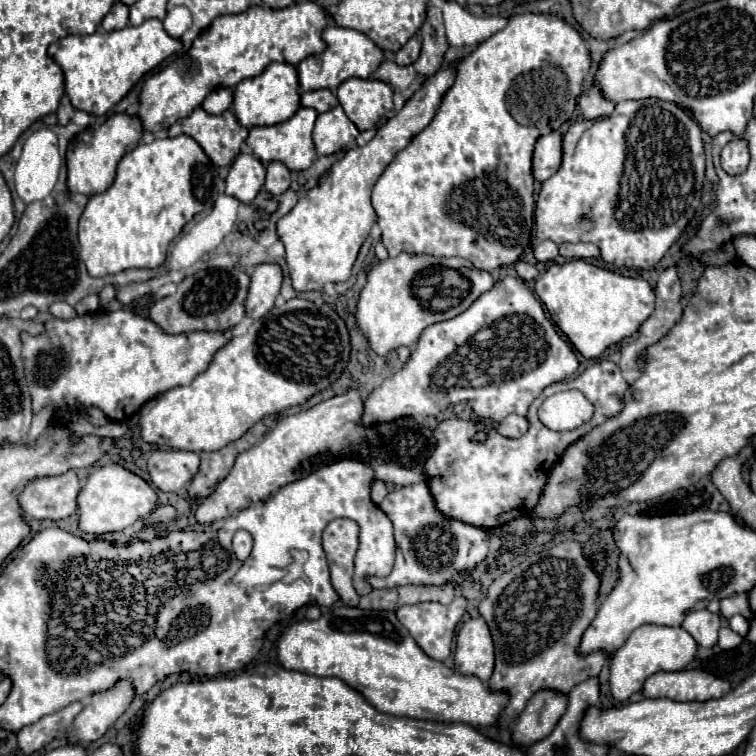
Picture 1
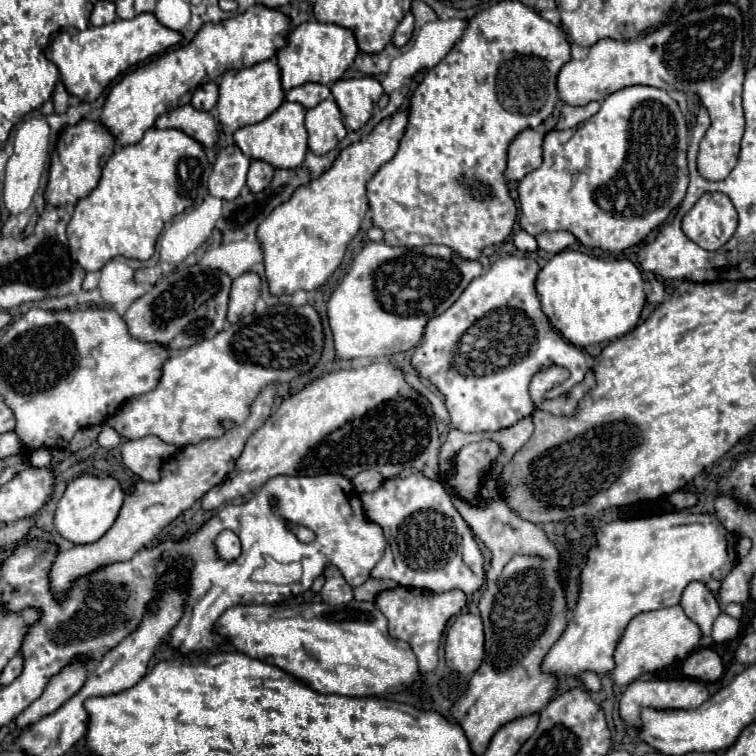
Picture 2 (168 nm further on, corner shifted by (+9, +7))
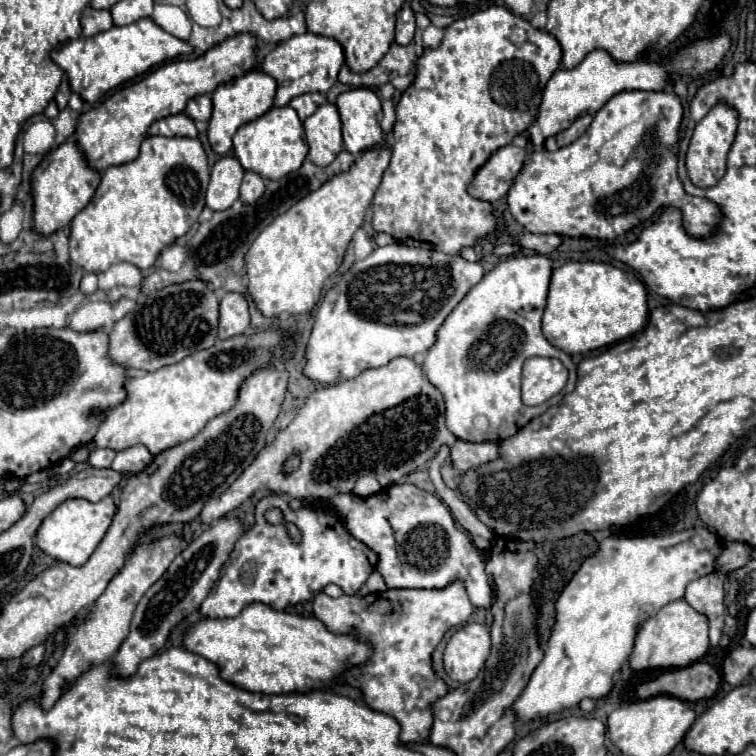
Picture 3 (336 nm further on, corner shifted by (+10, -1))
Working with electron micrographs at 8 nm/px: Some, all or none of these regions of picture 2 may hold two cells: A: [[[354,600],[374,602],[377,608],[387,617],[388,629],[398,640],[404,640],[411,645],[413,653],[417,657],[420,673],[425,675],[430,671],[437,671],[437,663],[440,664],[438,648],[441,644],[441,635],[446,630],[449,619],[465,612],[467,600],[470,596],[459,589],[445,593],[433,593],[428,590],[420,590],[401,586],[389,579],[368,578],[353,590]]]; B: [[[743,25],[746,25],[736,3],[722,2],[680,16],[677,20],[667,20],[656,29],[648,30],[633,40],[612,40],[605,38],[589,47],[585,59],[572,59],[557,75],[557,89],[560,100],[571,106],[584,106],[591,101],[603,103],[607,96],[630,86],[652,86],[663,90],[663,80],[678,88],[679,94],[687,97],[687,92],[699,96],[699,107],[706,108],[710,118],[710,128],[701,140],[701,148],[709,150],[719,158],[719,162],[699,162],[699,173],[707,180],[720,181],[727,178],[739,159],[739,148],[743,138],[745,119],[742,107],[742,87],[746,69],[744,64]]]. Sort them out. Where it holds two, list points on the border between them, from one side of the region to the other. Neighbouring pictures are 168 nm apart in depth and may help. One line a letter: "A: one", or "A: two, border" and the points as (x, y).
A: two, border (400, 585), (384, 589), (374, 601)
B: one

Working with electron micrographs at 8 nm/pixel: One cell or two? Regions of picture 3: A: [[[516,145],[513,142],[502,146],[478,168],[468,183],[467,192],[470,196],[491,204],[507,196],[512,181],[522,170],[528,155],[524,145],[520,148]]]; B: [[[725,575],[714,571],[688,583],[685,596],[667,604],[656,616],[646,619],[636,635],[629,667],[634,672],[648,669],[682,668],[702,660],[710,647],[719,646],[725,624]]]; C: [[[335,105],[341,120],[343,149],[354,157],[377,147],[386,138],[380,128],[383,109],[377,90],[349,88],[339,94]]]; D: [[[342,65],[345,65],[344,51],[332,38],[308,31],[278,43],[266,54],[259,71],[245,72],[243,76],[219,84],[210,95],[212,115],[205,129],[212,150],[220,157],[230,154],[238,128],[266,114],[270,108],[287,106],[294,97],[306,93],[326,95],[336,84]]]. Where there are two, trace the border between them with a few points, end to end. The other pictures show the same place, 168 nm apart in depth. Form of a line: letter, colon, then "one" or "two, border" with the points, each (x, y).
A: one
B: two, border (683, 597), (691, 607), (699, 610), (706, 617), (708, 621), (708, 642), (711, 646)
C: one
D: two, border (259, 70), (267, 73), (275, 81), (276, 89), (272, 103), (273, 106)

